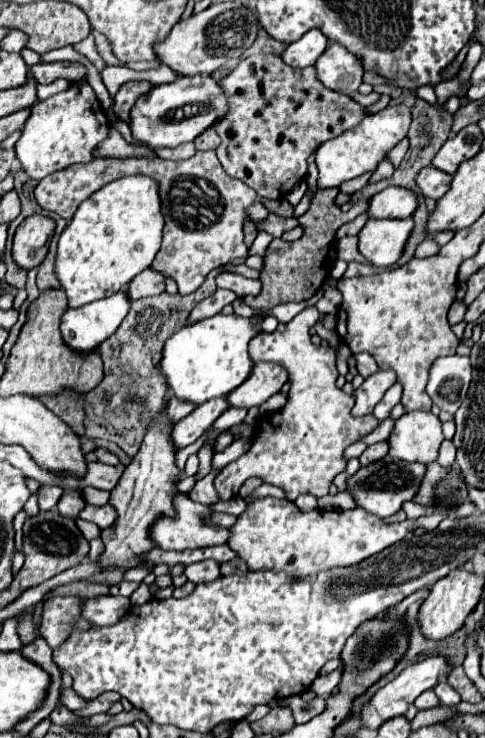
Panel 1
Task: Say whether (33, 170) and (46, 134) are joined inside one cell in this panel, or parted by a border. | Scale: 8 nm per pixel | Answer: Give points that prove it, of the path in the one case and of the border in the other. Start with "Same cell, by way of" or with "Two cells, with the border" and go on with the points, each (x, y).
Same cell, by way of (31, 167)

